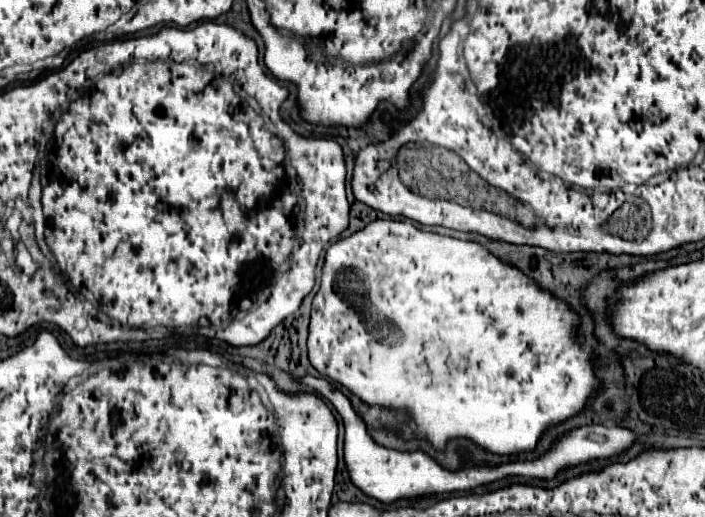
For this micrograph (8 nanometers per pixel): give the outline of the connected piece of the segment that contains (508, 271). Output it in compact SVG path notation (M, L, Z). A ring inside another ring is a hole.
M372 221L366 225L366 229L360 229L350 237L336 241L326 251L326 261L322 267L322 283L312 301L308 357L314 369L320 371L320 375L342 383L352 393L356 393L362 401L370 405L406 409L412 415L412 423L404 427L406 437L412 437L412 435L426 437L428 441L432 441L436 449L442 449L448 439L464 437L492 453L512 455L512 453L532 451L542 431L548 425L556 425L568 419L570 415L578 413L598 385L590 363L592 353L574 341L576 325L578 325L578 317L574 311L570 311L566 303L554 299L548 291L542 291L532 279L522 275L518 269L504 265L498 257L490 255L486 247L478 243L423 231L410 221ZM462 359L466 361L466 369L458 369ZM448 361L454 365L454 369L446 365Z

